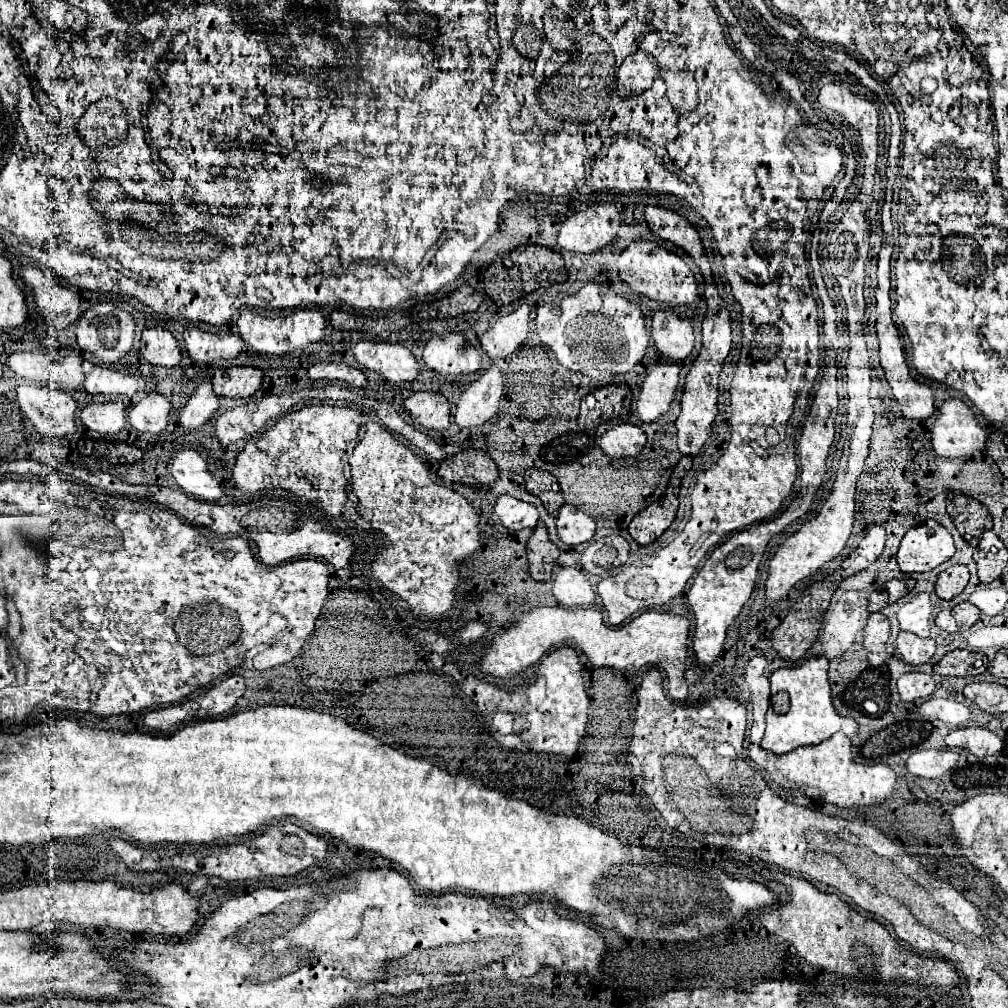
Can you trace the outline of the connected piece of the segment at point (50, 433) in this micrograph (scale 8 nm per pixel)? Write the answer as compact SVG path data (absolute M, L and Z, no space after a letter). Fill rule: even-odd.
M20 384L16 388L16 400L24 416L42 436L62 438L86 430L78 420L78 402L64 390Z

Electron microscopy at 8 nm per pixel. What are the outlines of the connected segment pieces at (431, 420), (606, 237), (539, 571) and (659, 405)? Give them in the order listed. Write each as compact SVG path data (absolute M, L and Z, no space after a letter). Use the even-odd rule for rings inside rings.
M414 392L404 402L410 418L428 430L446 430L450 426L450 404L438 392Z
M608 200L606 204L590 204L590 208L566 208L560 222L562 220L564 224L558 230L558 250L590 254L614 240L622 224L622 214L618 212L616 202ZM604 228L612 228L612 232L602 234Z
M536 526L528 544L526 544L526 558L530 564L530 576L534 580L548 580L550 574L548 570L552 568L552 564L548 564L546 560L556 560L558 558L558 548L556 544L550 542L546 526Z
M662 362L656 364L654 370L644 378L638 396L638 412L642 422L654 422L668 412L670 402L674 400L674 392L678 388L678 374L678 364Z

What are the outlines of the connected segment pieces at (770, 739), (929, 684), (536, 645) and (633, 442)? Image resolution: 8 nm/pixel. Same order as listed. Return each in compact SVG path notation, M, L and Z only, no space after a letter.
M810 656L798 666L788 666L788 668L778 668L772 672L770 682L774 692L788 692L790 694L790 708L786 714L776 714L772 708L766 712L766 734L760 742L762 748L774 752L774 754L784 754L790 752L798 746L808 746L808 744L820 744L822 740L828 740L832 734L842 732L846 736L856 734L856 722L852 718L842 718L836 714L830 698L830 684L828 684L828 660L824 656Z
M906 672L898 678L898 694L902 702L912 702L918 698L926 698L936 690L934 674L922 672Z
M536 608L526 614L514 614L514 624L506 626L484 652L480 670L510 680L516 684L516 676L540 662L540 658L562 644L576 644L580 654L586 654L592 668L616 668L626 674L636 674L644 666L658 666L670 682L670 698L684 700L688 694L688 684L684 680L686 658L688 658L688 634L690 622L686 616L646 610L638 618L630 620L626 626L608 626L602 622L602 612L594 608Z
M618 424L600 438L600 450L612 458L638 456L646 444L646 434L634 424Z

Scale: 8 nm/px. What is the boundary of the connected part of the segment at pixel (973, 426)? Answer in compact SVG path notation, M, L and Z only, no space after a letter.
M954 398L954 400L946 400L942 404L940 414L938 414L938 418L934 422L934 428L932 428L932 446L934 446L938 456L946 456L946 458L966 456L974 450L982 450L986 438L988 438L986 430L978 424L974 412L962 400Z

